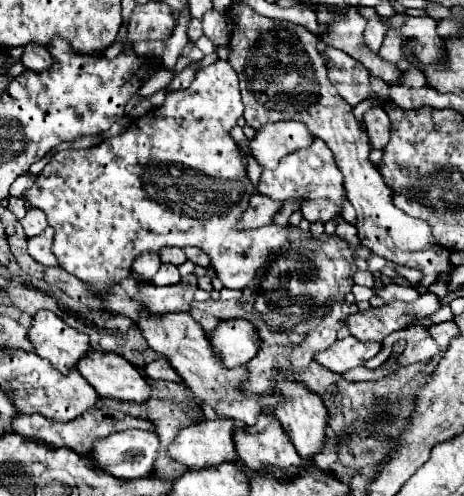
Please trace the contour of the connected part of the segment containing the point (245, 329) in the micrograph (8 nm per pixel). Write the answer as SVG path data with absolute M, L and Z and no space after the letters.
M244 318L222 320L210 334L214 350L222 356L224 366L246 366L260 350L260 336L252 322Z

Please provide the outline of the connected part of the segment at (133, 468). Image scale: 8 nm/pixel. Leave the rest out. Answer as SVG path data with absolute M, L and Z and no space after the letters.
M124 430L98 440L92 460L116 478L142 478L154 472L160 440L150 430Z

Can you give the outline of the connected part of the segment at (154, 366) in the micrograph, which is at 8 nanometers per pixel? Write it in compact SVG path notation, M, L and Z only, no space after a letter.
M166 358L154 360L150 364L144 366L144 374L152 380L172 380L172 382L180 382L180 374L170 366L170 362L166 362Z

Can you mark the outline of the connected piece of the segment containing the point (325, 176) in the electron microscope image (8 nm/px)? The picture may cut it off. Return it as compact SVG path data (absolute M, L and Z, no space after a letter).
M314 138L314 142L304 148L288 154L282 158L276 170L264 170L258 182L258 192L270 196L272 200L332 200L338 204L338 208L344 208L346 192L342 186L342 174L334 162L332 150L320 140Z

